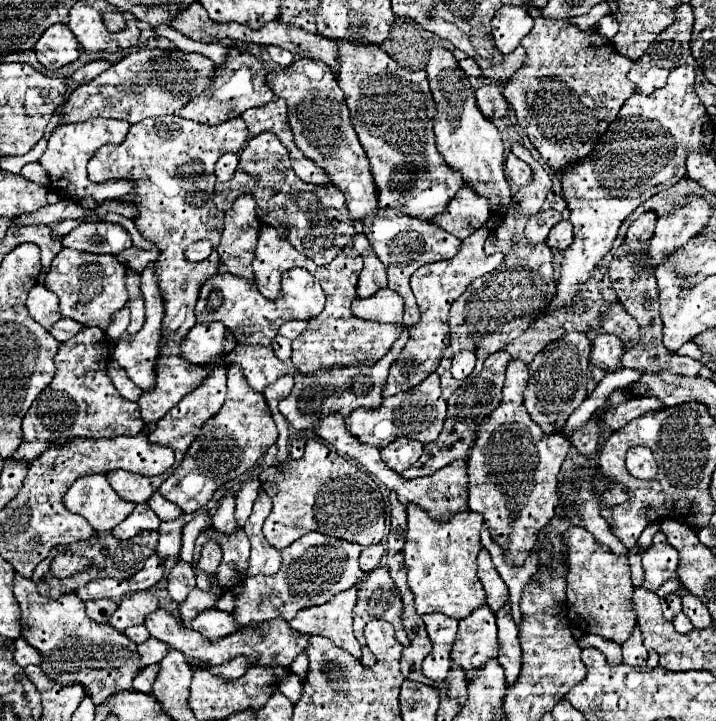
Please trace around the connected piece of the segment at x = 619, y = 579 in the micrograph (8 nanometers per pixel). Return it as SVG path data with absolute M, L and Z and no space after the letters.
M572 524L564 534L568 542L568 618L570 626L576 626L584 634L596 634L616 644L624 644L636 626L636 614L632 606L634 584L630 580L630 564L626 556L616 556L604 544L584 530Z

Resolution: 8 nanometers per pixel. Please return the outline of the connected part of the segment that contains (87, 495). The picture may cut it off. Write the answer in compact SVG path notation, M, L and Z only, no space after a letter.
M90 474L74 482L64 494L64 504L70 512L84 516L98 532L116 528L136 506L124 502L104 474Z

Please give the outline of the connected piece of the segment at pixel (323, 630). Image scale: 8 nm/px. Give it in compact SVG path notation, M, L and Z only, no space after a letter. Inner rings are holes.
M356 588L336 594L322 606L304 608L296 614L290 626L302 634L320 634L332 640L338 648L360 658L360 644L353 631L353 609L356 606Z

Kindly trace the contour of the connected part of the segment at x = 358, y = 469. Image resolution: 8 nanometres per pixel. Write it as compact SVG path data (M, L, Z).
M308 440L302 458L268 466L258 478L272 498L272 512L262 532L268 544L278 550L308 532L320 532L360 546L378 544L384 536L386 504L374 478L362 466L344 460L318 440Z

